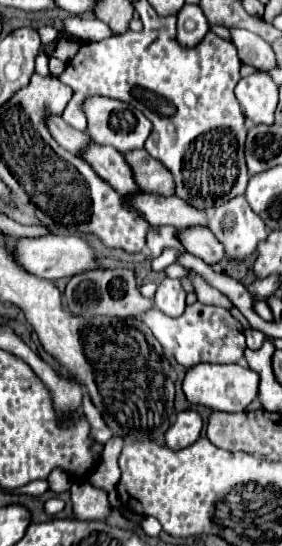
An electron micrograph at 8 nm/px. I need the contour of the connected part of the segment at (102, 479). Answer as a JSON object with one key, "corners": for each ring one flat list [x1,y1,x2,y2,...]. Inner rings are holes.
{"corners":[[112,436,106,444,104,444,104,452,102,452,102,462,96,466,94,474,88,476,88,482,104,492,112,492,120,480,120,468,116,464,120,450,124,446,124,440,120,436]]}

